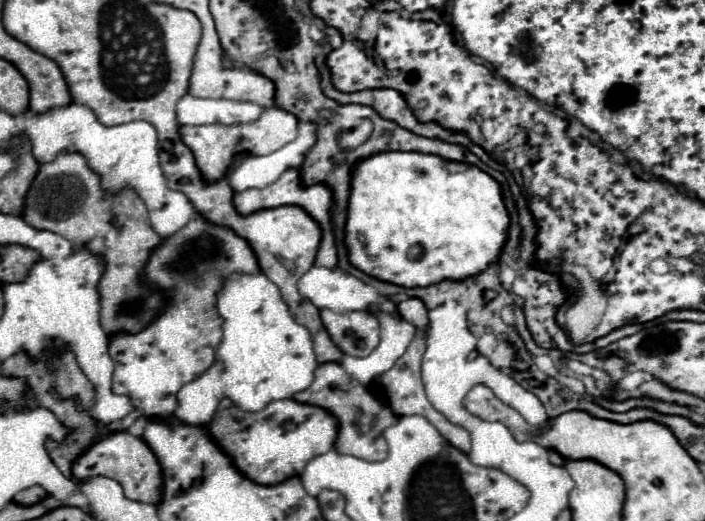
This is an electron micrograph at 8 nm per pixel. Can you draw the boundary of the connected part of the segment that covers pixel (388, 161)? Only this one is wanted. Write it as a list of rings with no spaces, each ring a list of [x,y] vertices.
[[[382,152],[382,154],[374,154],[374,158],[362,158],[362,162],[358,162],[358,166],[354,166],[354,174],[350,174],[350,202],[348,202],[348,224],[346,224],[346,248],[348,248],[348,260],[352,266],[356,266],[358,270],[366,272],[372,278],[396,284],[396,286],[404,286],[404,288],[416,288],[416,286],[430,286],[436,284],[440,280],[464,280],[468,276],[474,276],[482,270],[486,270],[486,266],[490,266],[504,242],[506,242],[506,230],[508,230],[508,212],[504,208],[502,202],[502,194],[500,194],[500,186],[498,182],[488,176],[486,172],[482,172],[476,166],[466,164],[462,168],[462,172],[446,172],[444,166],[448,164],[448,160],[434,156],[434,154],[418,154],[418,152]]]

